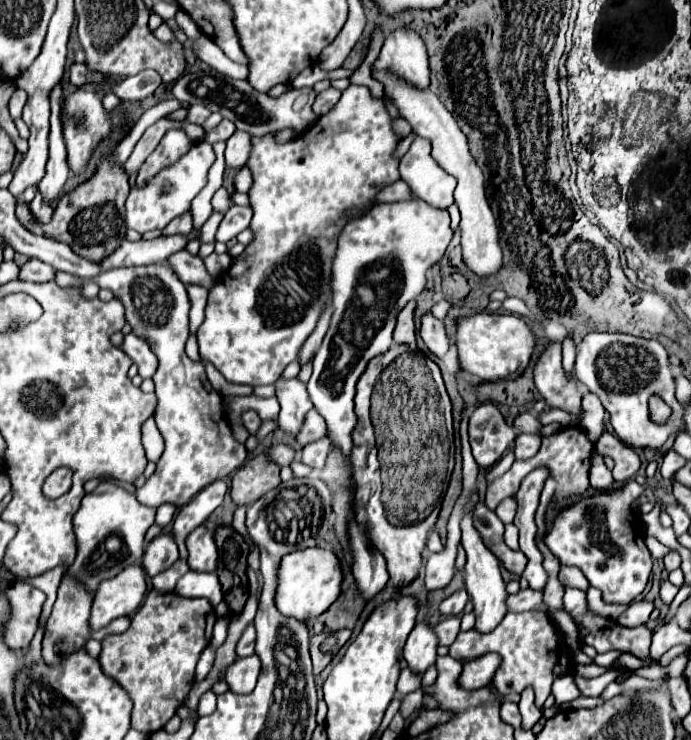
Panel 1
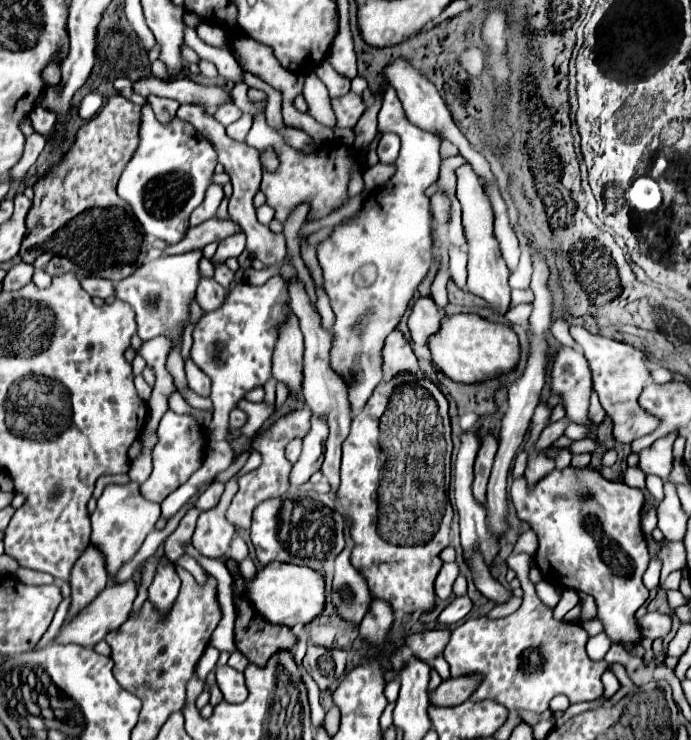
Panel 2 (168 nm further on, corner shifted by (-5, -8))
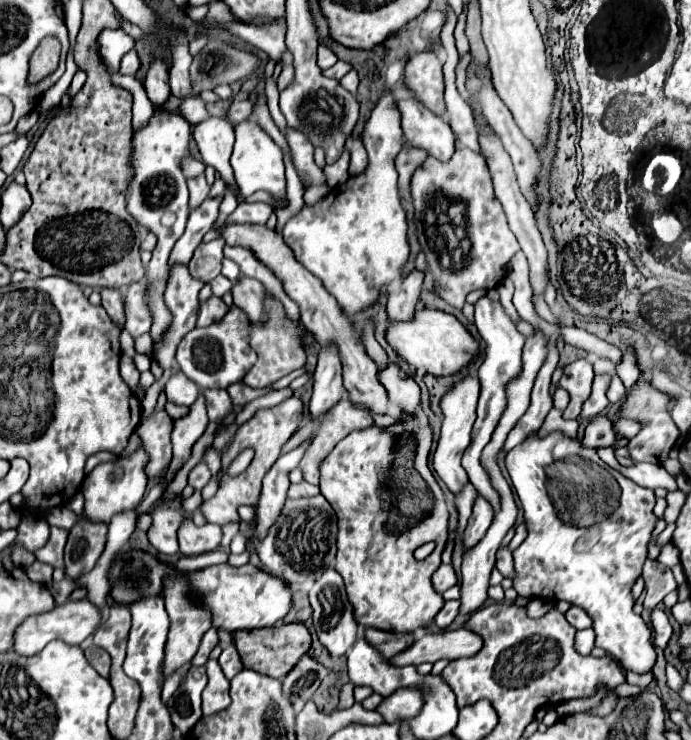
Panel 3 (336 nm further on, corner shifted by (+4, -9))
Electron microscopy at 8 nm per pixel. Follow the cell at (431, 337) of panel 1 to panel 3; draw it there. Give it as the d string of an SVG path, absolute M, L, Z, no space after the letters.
M419 270L405 276L401 282L401 288L395 292L389 292L389 302L387 302L389 320L391 322L411 320L417 312L421 290L423 290L423 274Z

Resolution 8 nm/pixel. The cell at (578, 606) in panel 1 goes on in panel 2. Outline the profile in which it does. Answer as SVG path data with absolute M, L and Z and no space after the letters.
M542 579L536 583L536 595L542 599L542 603L546 603L548 607L556 607L556 603L560 601L560 589L554 587L550 581Z

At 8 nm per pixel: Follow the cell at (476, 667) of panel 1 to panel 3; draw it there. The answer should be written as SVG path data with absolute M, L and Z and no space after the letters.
M403 688L403 690L397 690L395 694L391 694L389 698L385 698L381 702L381 706L377 708L377 712L383 714L387 724L393 724L397 720L415 718L421 712L423 704L425 704L423 690L419 690L419 688Z

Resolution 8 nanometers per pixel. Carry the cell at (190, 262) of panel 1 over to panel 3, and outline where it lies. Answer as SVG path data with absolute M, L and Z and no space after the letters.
M217 296L207 298L205 302L199 304L197 326L209 326L211 322L217 322L219 318L223 318L225 310L227 310L227 304L221 298L217 298Z

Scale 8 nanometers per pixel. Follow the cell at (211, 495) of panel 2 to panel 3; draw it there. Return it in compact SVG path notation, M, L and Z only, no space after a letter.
M197 464L189 474L189 486L193 486L195 490L203 490L211 478L213 478L211 470L205 464Z

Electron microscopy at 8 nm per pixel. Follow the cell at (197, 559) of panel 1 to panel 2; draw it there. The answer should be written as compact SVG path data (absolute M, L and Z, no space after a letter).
M252 450L246 464L239 470L239 472L226 482L226 489L220 497L220 505L216 505L216 509L208 511L208 513L200 513L198 523L196 523L196 531L192 535L192 545L196 547L196 551L204 557L210 559L220 559L226 555L230 541L234 537L234 525L226 521L224 513L238 489L236 481L238 479L259 467L262 462L261 455Z

